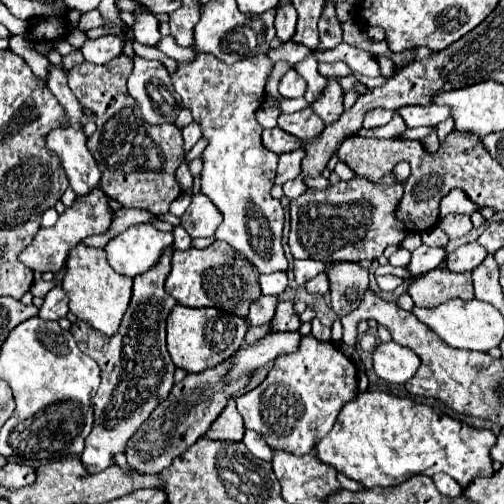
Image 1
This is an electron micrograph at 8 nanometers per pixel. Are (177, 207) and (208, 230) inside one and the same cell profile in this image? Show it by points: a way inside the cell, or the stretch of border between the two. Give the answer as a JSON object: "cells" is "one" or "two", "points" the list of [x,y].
{"cells":"two","points":[[180,218],[190,207],[192,197]]}

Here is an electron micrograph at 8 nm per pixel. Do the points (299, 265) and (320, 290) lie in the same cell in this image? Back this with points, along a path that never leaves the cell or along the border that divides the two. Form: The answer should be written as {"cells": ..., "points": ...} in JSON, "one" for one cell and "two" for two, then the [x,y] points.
{"cells":"two","points":[[305,286],[310,280],[312,280],[312,278],[315,278],[318,274],[324,273]]}

